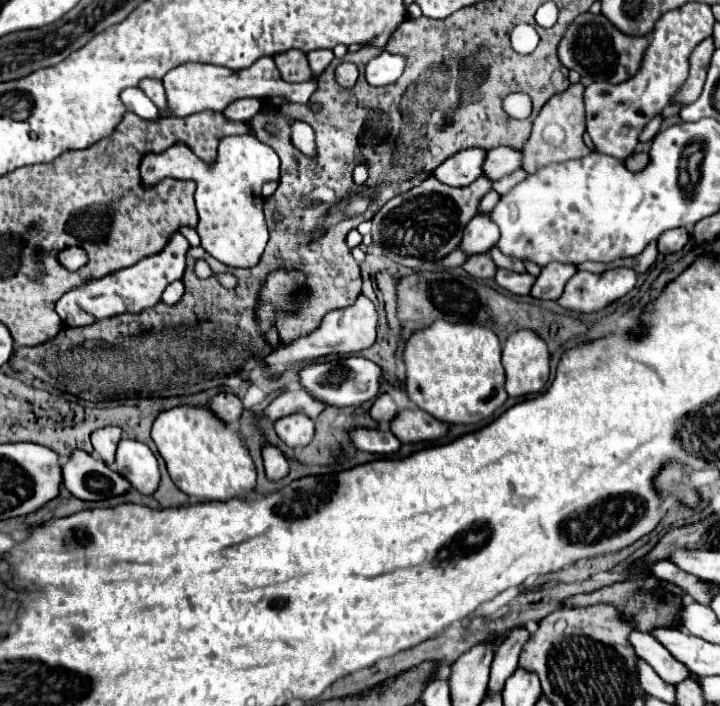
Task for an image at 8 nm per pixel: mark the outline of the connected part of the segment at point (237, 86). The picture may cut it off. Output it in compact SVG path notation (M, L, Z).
M261 57L259 61L255 61L255 65L247 69L237 69L237 71L219 67L219 65L207 65L207 63L183 63L171 69L163 77L163 85L169 99L169 113L161 113L161 117L165 115L187 117L205 109L223 111L231 101L241 97L257 97L257 99L283 97L291 103L305 103L315 91L315 79L305 83L289 83L281 79L281 73L275 67L275 61L271 57Z

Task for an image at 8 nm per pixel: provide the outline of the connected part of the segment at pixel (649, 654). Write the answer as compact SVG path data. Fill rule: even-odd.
M633 631L629 635L629 641L635 647L635 653L643 661L647 661L663 681L677 685L691 675L691 671L683 663L679 663L653 635Z

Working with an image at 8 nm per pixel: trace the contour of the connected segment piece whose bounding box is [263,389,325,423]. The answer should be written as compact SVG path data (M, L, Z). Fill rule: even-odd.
M287 389L283 391L279 397L275 397L263 411L263 415L275 423L281 417L293 415L293 413L303 413L307 417L317 419L317 415L323 411L323 403L315 401L313 397L309 397L307 391L303 389Z

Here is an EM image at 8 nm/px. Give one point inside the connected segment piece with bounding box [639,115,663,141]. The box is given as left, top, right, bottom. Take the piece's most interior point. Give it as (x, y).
(650, 131)

